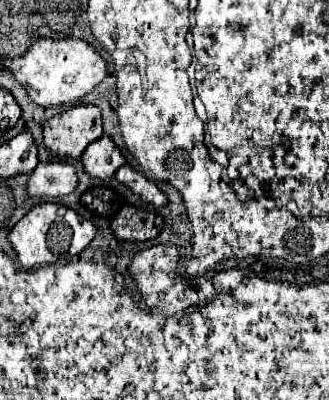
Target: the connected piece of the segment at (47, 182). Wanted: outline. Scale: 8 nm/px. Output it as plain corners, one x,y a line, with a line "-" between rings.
39,163
29,177
27,193
31,197
63,197
77,187
77,171
71,163

